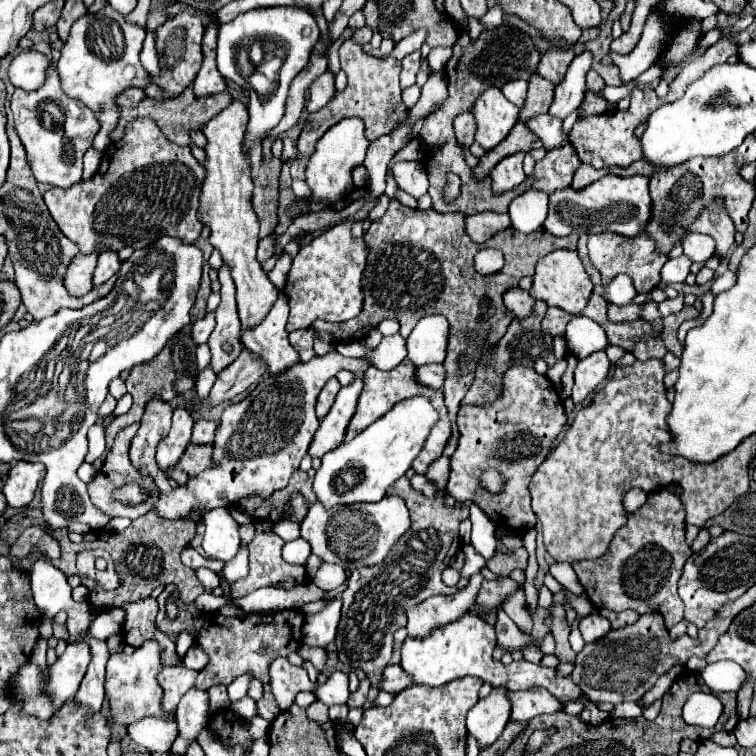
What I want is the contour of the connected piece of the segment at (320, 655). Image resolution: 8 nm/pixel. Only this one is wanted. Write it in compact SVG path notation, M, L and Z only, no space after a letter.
M302 644L302 648L298 650L298 654L300 654L304 660L310 660L318 670L324 670L324 668L326 668L328 652L326 652L324 648L312 648L312 646Z

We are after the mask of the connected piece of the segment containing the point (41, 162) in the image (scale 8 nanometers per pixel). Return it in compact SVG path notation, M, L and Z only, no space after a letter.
M56 68L48 70L48 80L42 88L24 92L16 88L10 102L14 114L14 128L26 148L26 156L34 178L52 186L68 188L82 180L82 156L92 146L96 136L96 116L80 100L72 100L60 88Z

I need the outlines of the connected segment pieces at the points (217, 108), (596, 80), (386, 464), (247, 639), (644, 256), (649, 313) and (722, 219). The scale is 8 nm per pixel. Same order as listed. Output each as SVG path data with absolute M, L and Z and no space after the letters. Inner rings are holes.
M186 88L180 96L172 98L172 100L156 100L156 98L144 98L140 102L138 108L124 108L122 110L122 116L120 116L116 128L110 134L112 142L120 140L124 135L126 124L136 118L150 118L158 124L158 128L162 130L162 134L172 140L174 144L178 146L190 146L192 144L192 138L190 138L190 132L192 130L202 130L204 124L208 124L208 120L212 120L212 116L216 116L216 112L222 112L228 104L232 102L232 96L228 92L222 92L222 94L216 94L216 96L206 96L206 98L196 98L192 96L192 88Z
M590 70L587 74L586 91L602 92L604 88L606 84L602 77L594 70Z
M412 396L394 404L392 410L362 430L352 442L340 444L322 458L322 466L314 476L314 492L318 500L326 508L332 508L334 504L378 502L384 498L388 486L412 468L412 460L420 454L432 426L436 426L436 420L440 420L440 414L432 408L428 396ZM348 470L360 472L362 480L354 486L348 486L342 478L342 474Z
M282 610L274 612L270 616L258 616L258 614L246 614L238 618L210 618L210 628L202 628L198 634L200 648L208 654L210 662L196 678L196 686L200 690L208 690L216 684L230 684L236 676L242 672L252 670L258 680L262 680L266 686L270 684L270 664L272 660L280 656L288 656L296 652L302 644L302 626L304 626L304 614L300 610ZM268 646L266 654L260 654L260 648Z
M602 232L602 234L592 234L588 240L588 254L592 264L602 272L604 282L608 284L616 274L628 274L634 280L634 286L638 292L650 292L658 282L660 282L660 268L668 260L668 256L656 254L652 240L648 236L618 236L612 232Z
M646 302L646 304L644 304L642 318L644 318L644 320L648 320L648 322L652 322L656 330L662 326L662 316L660 316L660 312L658 312L658 308L656 308L656 304L654 304L654 302Z
M718 202L704 208L700 218L692 226L688 226L686 230L712 236L716 242L716 252L718 252L716 256L718 258L724 258L728 254L730 246L734 244L734 234L736 234L730 216L724 212L722 204L718 204Z

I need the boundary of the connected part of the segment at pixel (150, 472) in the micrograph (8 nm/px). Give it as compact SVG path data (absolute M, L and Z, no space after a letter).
M154 396L146 404L140 430L136 432L130 446L132 464L144 476L152 476L162 492L172 492L172 486L168 482L168 476L162 474L160 468L156 466L154 454L156 454L156 444L170 432L170 422L172 422L172 406L166 400Z

